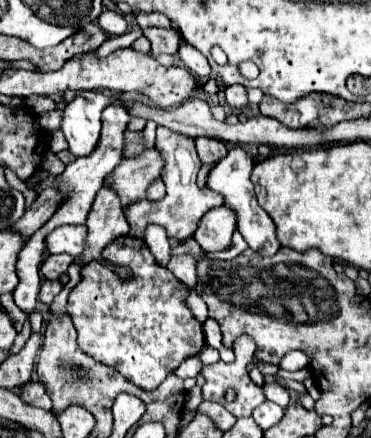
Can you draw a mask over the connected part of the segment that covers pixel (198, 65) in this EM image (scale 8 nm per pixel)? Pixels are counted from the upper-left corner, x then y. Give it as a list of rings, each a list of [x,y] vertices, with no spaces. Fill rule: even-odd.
[[[179,41],[179,51],[177,57],[181,59],[181,63],[189,69],[191,75],[199,77],[199,79],[207,79],[211,73],[209,61],[203,57],[203,53],[199,53],[195,47],[191,47],[187,41]]]

